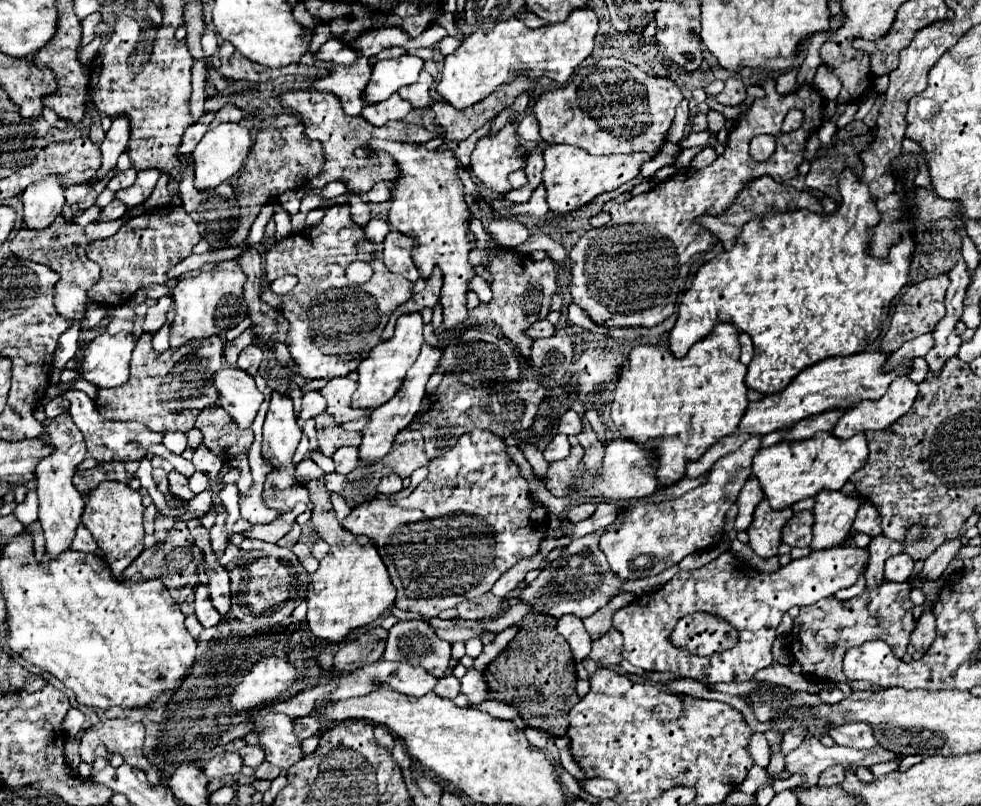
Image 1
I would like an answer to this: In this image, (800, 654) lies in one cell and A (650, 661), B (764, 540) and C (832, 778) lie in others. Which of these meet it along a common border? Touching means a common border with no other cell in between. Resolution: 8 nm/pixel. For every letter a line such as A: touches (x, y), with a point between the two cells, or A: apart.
A: touches (817, 601)
B: apart
C: apart

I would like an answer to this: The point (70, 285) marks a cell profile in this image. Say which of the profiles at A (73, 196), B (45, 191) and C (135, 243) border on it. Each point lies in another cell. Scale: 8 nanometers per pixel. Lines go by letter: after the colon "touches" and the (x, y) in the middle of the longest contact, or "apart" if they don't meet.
A: apart
B: touches (34, 229)
C: touches (100, 271)

